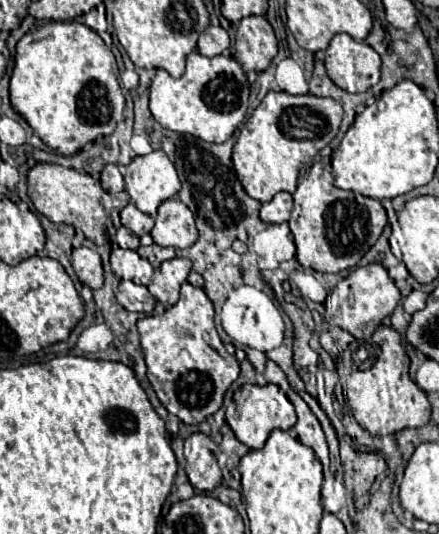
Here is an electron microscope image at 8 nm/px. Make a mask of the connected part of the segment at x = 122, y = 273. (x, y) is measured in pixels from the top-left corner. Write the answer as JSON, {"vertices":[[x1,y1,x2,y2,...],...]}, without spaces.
{"vertices":[[115,247,111,251,111,269,117,279,129,279,137,285,149,285,153,277,153,267,147,259,139,257,137,251]]}

